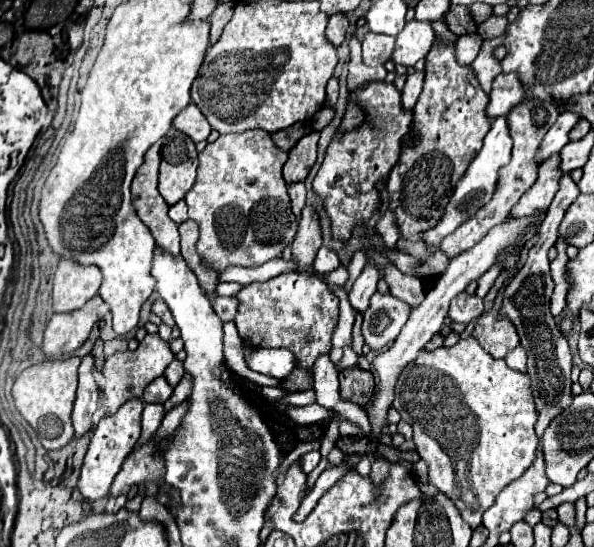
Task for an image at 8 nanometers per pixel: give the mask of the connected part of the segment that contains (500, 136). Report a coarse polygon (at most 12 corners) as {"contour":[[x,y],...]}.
{"contour":[[505,117],[493,119],[481,151],[465,169],[437,227],[419,237],[429,247],[417,269],[449,233],[473,217],[509,163]]}

